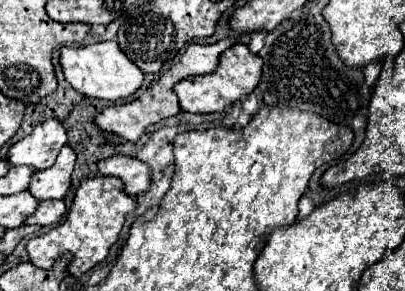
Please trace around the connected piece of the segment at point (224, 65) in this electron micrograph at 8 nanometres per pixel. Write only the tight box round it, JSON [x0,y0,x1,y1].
[174,42,262,114]

